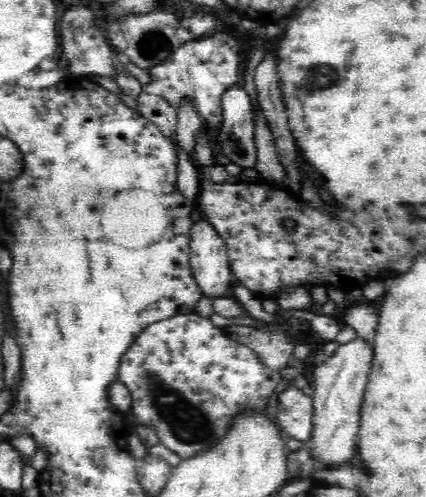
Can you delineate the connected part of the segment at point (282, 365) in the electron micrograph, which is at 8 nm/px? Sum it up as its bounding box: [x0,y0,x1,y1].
[226,326,294,371]

